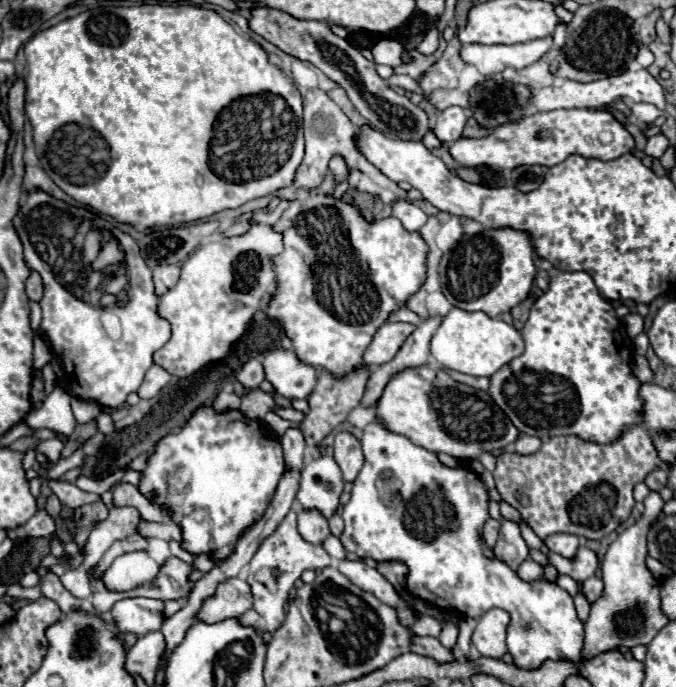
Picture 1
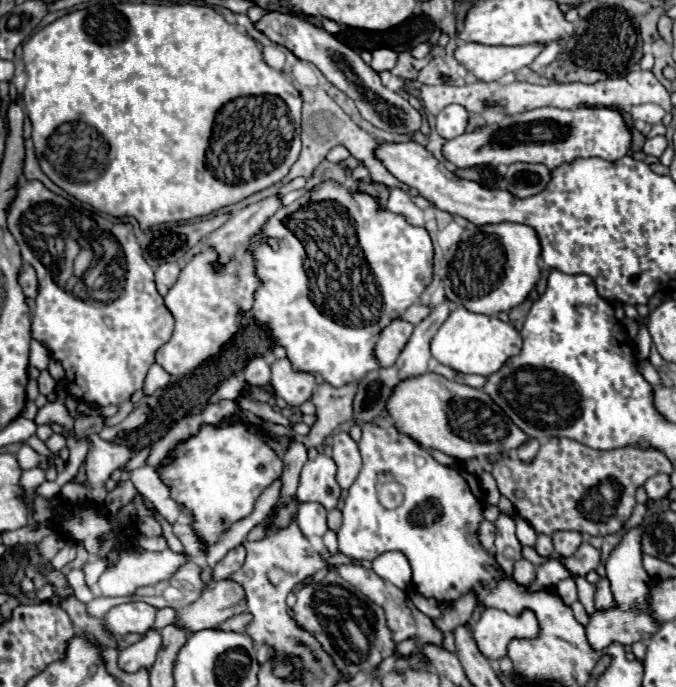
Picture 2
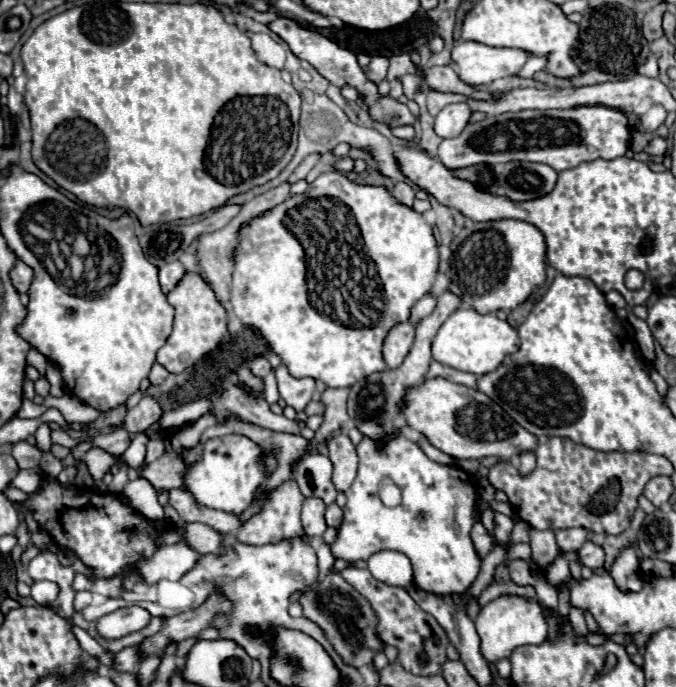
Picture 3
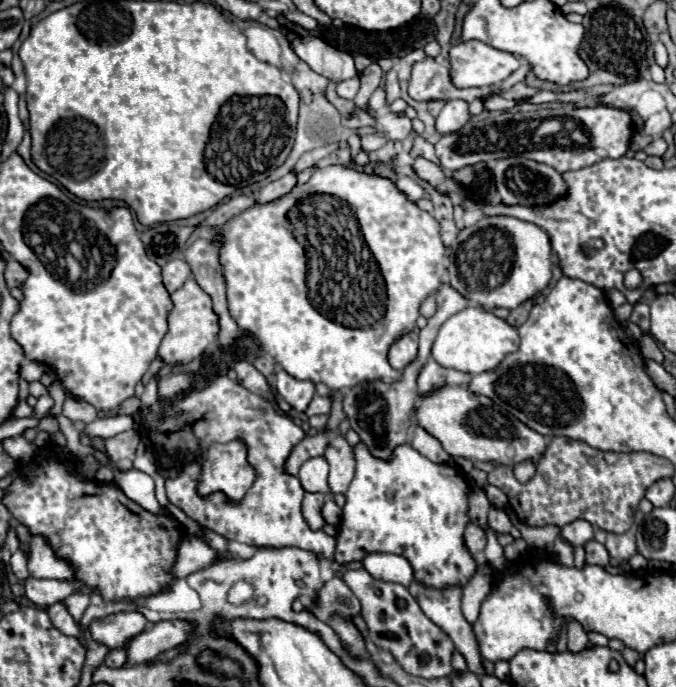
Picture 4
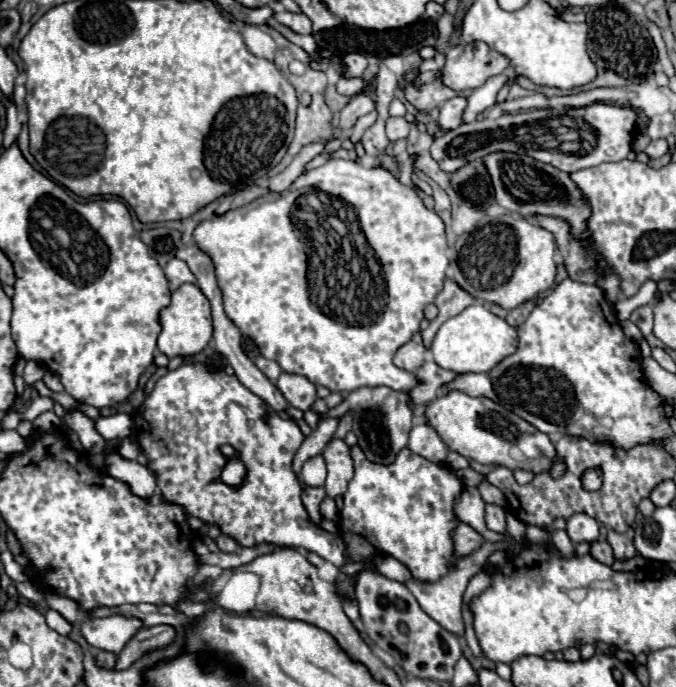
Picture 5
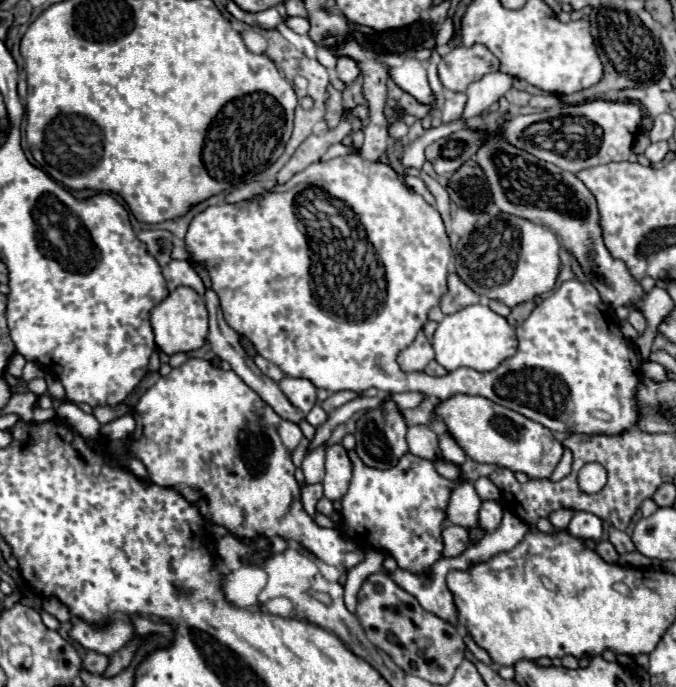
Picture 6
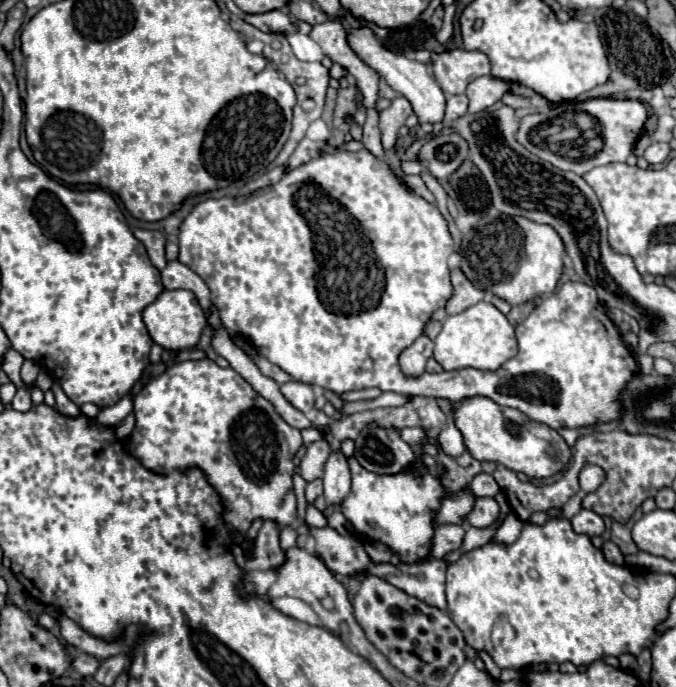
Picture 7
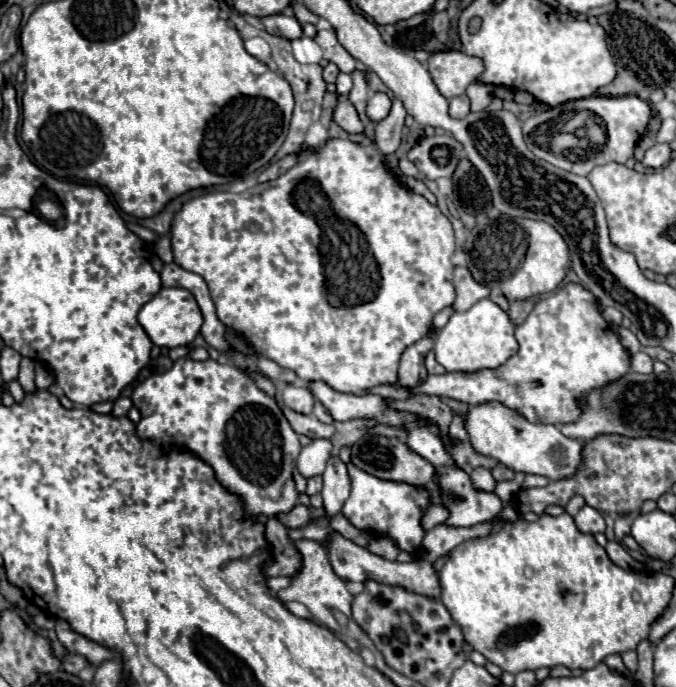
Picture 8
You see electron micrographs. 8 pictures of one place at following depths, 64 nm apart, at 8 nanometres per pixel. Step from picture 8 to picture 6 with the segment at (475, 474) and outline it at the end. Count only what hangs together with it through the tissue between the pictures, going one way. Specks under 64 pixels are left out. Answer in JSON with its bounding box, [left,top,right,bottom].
[474,478,500,500]

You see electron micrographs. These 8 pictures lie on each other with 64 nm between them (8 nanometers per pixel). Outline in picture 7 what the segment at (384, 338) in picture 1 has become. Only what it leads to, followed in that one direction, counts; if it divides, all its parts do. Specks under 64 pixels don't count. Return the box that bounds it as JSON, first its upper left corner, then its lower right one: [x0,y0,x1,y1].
[400,334,434,378]

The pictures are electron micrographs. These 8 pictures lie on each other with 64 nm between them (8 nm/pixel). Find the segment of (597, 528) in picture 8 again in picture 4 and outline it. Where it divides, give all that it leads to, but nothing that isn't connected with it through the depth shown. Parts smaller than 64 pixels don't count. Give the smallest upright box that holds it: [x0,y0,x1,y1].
[560,520,594,546]

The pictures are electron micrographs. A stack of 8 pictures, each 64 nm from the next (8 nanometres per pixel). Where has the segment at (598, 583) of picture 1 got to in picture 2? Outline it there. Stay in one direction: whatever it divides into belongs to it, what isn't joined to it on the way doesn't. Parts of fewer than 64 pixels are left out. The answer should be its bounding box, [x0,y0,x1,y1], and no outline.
[575,577,596,616]

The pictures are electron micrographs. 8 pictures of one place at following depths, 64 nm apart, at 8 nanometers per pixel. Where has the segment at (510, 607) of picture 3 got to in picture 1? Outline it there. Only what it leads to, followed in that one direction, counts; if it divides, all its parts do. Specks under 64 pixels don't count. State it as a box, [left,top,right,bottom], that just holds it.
[472,610,510,658]

